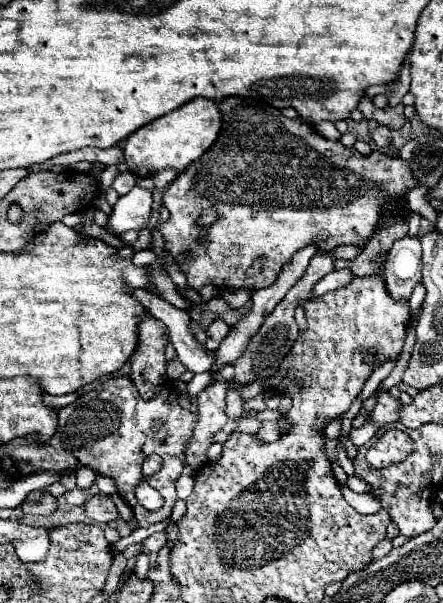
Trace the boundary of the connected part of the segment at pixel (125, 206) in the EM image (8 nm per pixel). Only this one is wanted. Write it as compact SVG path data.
M134 185L112 207L112 213L108 215L106 231L116 237L120 237L130 229L142 231L148 223L150 211L152 211L152 191L140 185Z

